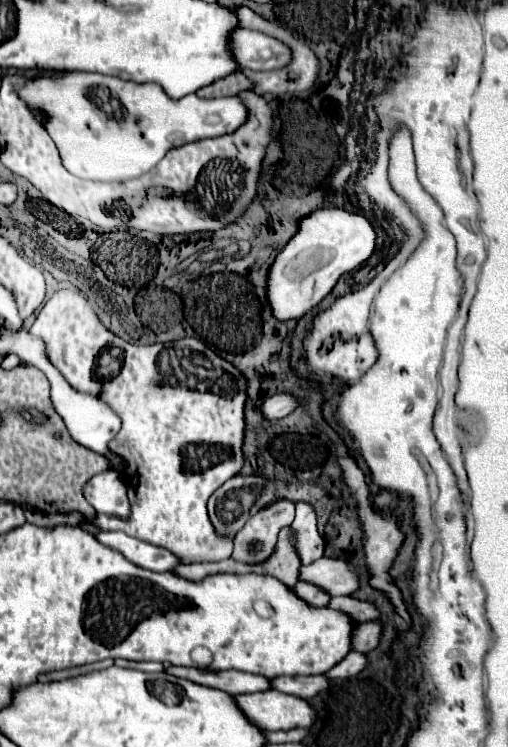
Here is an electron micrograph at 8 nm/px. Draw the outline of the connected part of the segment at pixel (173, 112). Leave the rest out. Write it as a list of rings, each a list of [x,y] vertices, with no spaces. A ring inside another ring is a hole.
[[[64,73],[58,77],[40,77],[36,83],[24,85],[20,91],[30,101],[30,107],[36,107],[36,111],[44,111],[48,115],[46,129],[58,147],[62,165],[72,175],[88,181],[126,181],[126,179],[140,177],[148,173],[166,155],[170,147],[180,147],[190,141],[234,133],[248,117],[248,107],[240,97],[200,99],[192,93],[176,101],[170,99],[162,91],[162,87],[154,83],[138,85],[132,81],[122,81],[118,77],[96,75],[96,73]],[[96,85],[104,85],[106,89],[112,89],[112,93],[120,97],[120,103],[124,103],[124,121],[120,121],[120,125],[116,125],[116,121],[112,121],[112,117],[108,117],[88,96],[88,89],[96,89]]]

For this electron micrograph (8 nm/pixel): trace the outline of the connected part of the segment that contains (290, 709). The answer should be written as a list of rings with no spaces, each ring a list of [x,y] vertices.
[[[274,689],[236,695],[236,701],[246,717],[264,731],[288,731],[296,727],[310,729],[316,723],[316,709],[312,709],[306,699],[292,697],[288,693],[276,693]]]

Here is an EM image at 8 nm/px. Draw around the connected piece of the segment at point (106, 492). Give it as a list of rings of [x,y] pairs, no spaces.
[[[104,471],[92,477],[84,485],[86,501],[96,509],[96,513],[114,515],[120,519],[130,517],[130,503],[126,495],[126,483],[118,471]]]

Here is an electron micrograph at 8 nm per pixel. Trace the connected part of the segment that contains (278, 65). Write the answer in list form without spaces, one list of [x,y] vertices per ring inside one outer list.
[[[242,27],[232,33],[232,53],[236,55],[236,61],[240,61],[242,69],[252,71],[282,69],[292,61],[292,49],[284,47],[284,43],[266,33]]]

